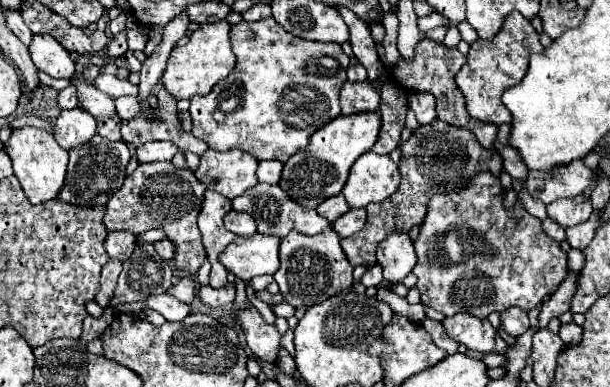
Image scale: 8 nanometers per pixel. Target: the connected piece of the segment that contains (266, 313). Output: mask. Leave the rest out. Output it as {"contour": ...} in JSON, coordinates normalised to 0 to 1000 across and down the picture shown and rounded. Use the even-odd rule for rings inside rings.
{"contour":[[[403,726],[402,734],[403,734],[403,760],[408,770],[411,788],[415,788],[423,798],[423,804],[428,809],[434,829],[438,829],[441,837],[449,837],[451,814],[446,806],[444,793],[436,780],[420,773],[420,767],[416,765],[416,749],[410,739],[408,726]]]}

